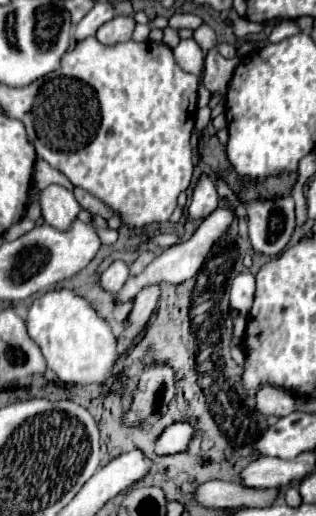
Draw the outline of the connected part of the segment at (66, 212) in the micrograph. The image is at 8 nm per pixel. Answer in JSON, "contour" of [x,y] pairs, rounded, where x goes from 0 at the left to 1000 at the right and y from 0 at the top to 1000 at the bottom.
{"contour":[[[158,357],[133,368],[127,399],[133,422],[184,446],[209,446],[253,411],[253,395],[241,391],[234,376],[190,357]]]}

